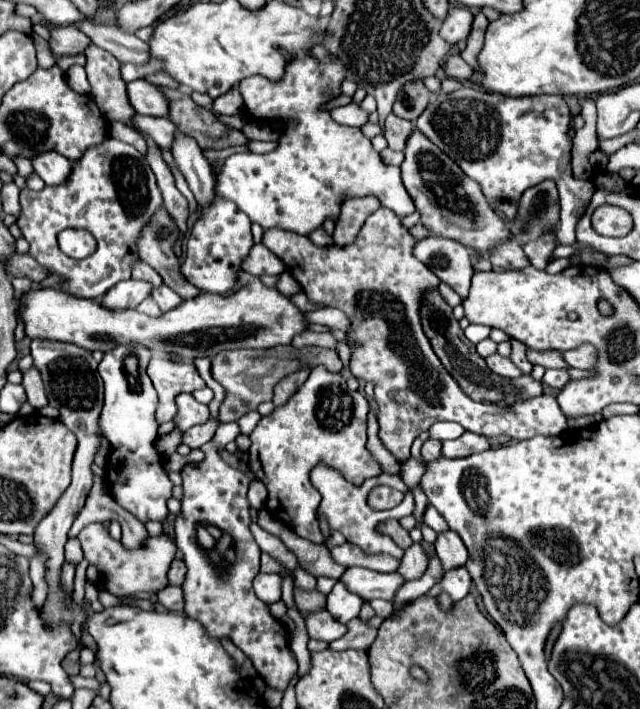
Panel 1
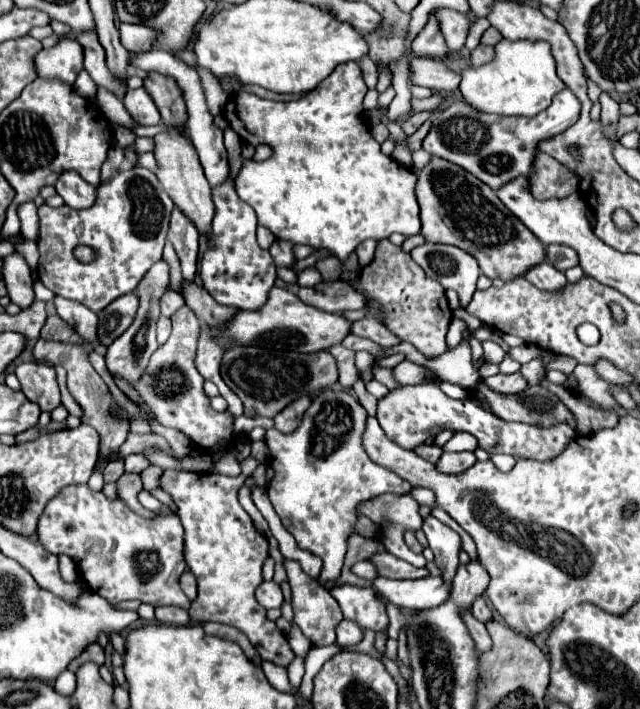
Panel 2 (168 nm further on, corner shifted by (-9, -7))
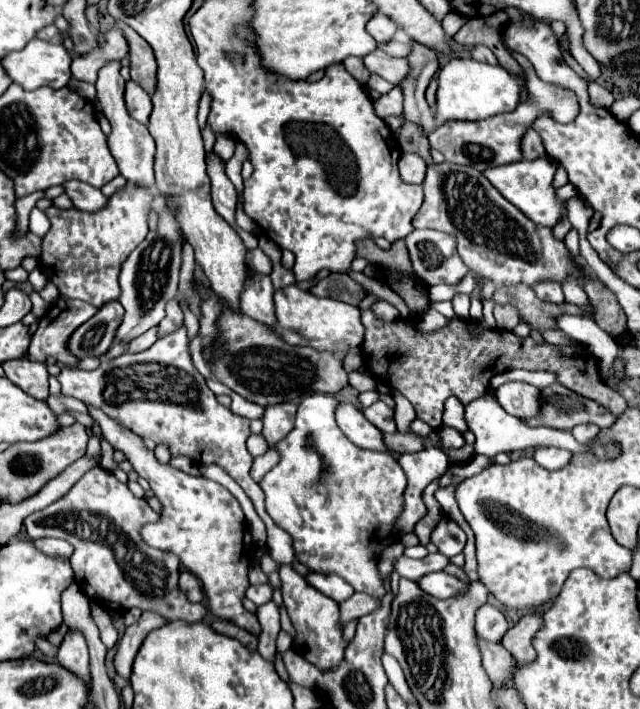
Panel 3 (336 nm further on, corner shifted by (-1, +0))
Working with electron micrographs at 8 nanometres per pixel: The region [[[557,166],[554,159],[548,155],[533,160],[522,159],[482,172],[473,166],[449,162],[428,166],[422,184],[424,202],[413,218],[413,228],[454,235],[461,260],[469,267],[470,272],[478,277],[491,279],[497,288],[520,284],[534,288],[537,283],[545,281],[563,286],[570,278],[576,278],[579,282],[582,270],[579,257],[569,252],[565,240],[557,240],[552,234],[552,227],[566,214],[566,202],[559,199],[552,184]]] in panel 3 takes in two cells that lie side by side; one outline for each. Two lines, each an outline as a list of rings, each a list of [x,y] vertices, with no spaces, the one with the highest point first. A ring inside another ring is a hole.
[[[544,155],[533,160],[522,159],[508,165],[485,169],[482,173],[496,191],[499,191],[507,201],[510,201],[536,225],[552,228],[566,214],[566,202],[559,199],[552,184],[557,166],[552,157]]]
[[[449,162],[434,164],[428,166],[426,169],[426,176],[422,186],[424,189],[424,202],[417,215],[415,215],[413,218],[412,225],[414,230],[429,229],[434,231],[441,231],[442,233],[447,233],[449,235],[454,235],[457,240],[457,250],[461,260],[463,260],[465,265],[469,267],[470,272],[472,272],[474,275],[481,278],[484,277],[485,279],[489,280],[491,279],[497,288],[511,287],[520,284],[527,285],[527,288],[534,288],[534,286],[537,286],[537,283],[544,283],[545,281],[552,281],[558,285],[563,286],[563,283],[565,283],[565,281],[570,278],[576,278],[577,282],[580,281],[582,265],[578,261],[579,257],[576,257],[574,254],[569,252],[568,247],[565,246],[565,240],[557,240],[557,238],[552,234],[552,228],[536,225],[534,221],[531,221],[529,217],[526,217],[522,211],[517,209],[517,207],[514,207],[510,201],[507,201],[507,199],[505,199],[505,197],[499,193],[499,191],[495,190],[495,187],[491,185],[491,182],[487,179],[487,177],[485,177],[485,175],[483,175],[482,172],[480,172],[480,170],[473,168],[473,166],[457,165]]]

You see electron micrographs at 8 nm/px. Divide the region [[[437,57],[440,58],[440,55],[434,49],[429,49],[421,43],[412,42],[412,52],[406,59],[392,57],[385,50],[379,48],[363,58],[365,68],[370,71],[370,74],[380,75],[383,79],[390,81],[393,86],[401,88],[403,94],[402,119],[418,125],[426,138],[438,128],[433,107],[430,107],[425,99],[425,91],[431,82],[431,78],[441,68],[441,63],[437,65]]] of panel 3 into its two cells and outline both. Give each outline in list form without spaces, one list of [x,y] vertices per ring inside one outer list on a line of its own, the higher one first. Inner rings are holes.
[[[412,42],[412,52],[407,58],[409,74],[398,83],[403,94],[402,119],[418,125],[426,138],[438,128],[433,107],[425,99],[431,78],[441,68],[441,63],[437,65],[437,57],[440,55],[434,49]]]
[[[383,49],[376,51],[363,58],[365,68],[370,74],[376,74],[390,81],[393,86],[398,86],[401,80],[409,74],[409,64],[407,58],[396,58],[388,55]]]

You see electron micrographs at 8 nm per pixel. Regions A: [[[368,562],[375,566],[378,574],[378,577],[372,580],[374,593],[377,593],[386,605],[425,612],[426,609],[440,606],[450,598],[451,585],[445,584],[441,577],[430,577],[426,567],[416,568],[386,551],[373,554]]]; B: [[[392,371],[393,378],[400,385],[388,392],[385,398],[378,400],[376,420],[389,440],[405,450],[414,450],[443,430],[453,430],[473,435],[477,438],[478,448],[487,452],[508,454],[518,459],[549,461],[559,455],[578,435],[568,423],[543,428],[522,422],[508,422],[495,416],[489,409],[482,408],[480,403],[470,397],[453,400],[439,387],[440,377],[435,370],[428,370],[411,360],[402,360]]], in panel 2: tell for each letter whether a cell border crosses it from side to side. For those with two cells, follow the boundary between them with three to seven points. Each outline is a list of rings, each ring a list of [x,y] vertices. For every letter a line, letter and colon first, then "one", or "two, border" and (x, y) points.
A: two, border (428, 575), (404, 579), (378, 576)
B: two, border (428, 370), (427, 375), (419, 383), (400, 385)

